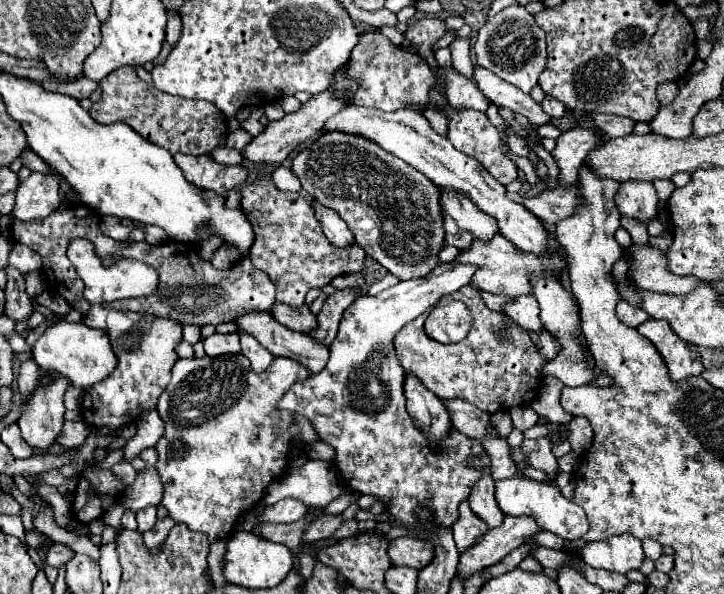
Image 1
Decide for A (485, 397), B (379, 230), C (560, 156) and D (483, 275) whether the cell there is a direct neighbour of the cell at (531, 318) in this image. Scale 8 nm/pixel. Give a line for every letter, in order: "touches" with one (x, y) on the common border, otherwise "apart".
A: touches (515, 321)
B: apart
C: apart
D: touches (521, 294)

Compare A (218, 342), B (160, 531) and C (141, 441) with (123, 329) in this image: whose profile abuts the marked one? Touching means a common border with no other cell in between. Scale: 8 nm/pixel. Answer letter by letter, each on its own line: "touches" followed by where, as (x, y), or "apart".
A: apart
B: apart
C: touches (144, 412)

